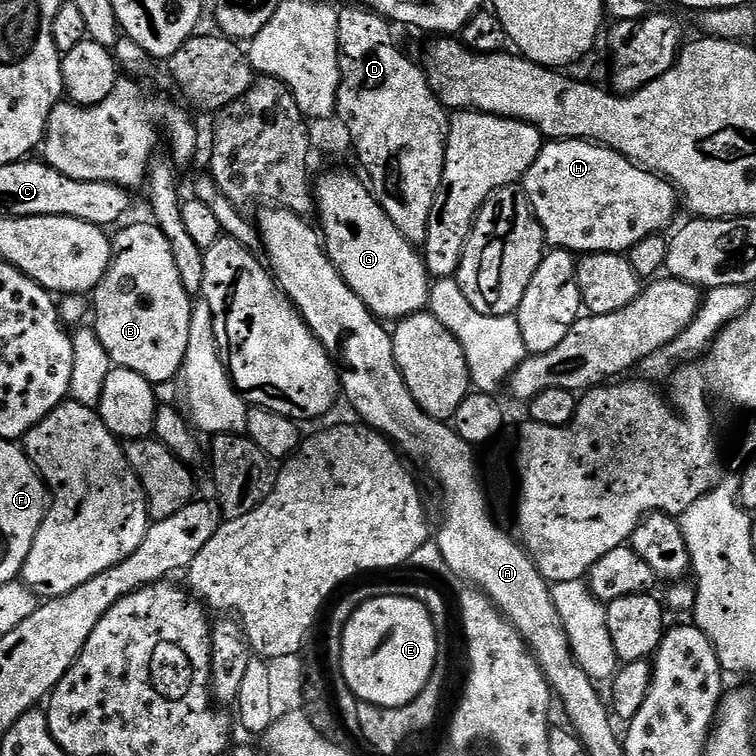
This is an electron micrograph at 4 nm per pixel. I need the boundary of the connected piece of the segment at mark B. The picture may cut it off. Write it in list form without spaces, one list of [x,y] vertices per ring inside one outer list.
[[[156,223],[132,224],[129,228],[121,227],[120,233],[114,236],[112,261],[102,278],[102,282],[91,293],[90,304],[96,307],[94,327],[98,334],[98,342],[106,346],[106,354],[110,354],[113,365],[126,370],[134,370],[134,374],[142,374],[154,386],[161,386],[167,380],[175,381],[184,366],[186,358],[186,342],[192,340],[193,297],[188,294],[178,274],[174,253],[166,234]]]

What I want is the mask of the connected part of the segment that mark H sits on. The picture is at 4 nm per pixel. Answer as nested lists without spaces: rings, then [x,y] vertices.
[[[553,140],[545,143],[544,148],[538,154],[534,166],[524,175],[522,181],[524,192],[530,198],[532,209],[536,215],[536,220],[542,226],[544,239],[552,248],[565,248],[573,254],[587,254],[590,252],[619,252],[627,254],[638,242],[644,238],[650,238],[665,231],[664,227],[676,216],[676,200],[678,204],[678,193],[671,184],[662,176],[657,176],[655,172],[642,168],[632,160],[628,160],[622,154],[615,152],[613,148],[606,148],[603,144],[594,144],[587,140]]]

